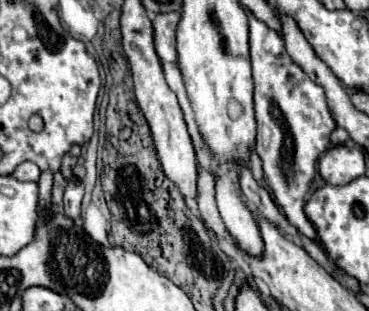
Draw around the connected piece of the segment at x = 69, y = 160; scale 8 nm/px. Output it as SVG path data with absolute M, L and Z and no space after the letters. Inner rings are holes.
M74 147L74 149L72 149L70 153L66 153L64 159L62 159L62 169L60 169L60 173L64 175L66 181L72 179L72 167L74 167L76 161L78 161L78 153L80 153L80 147Z

